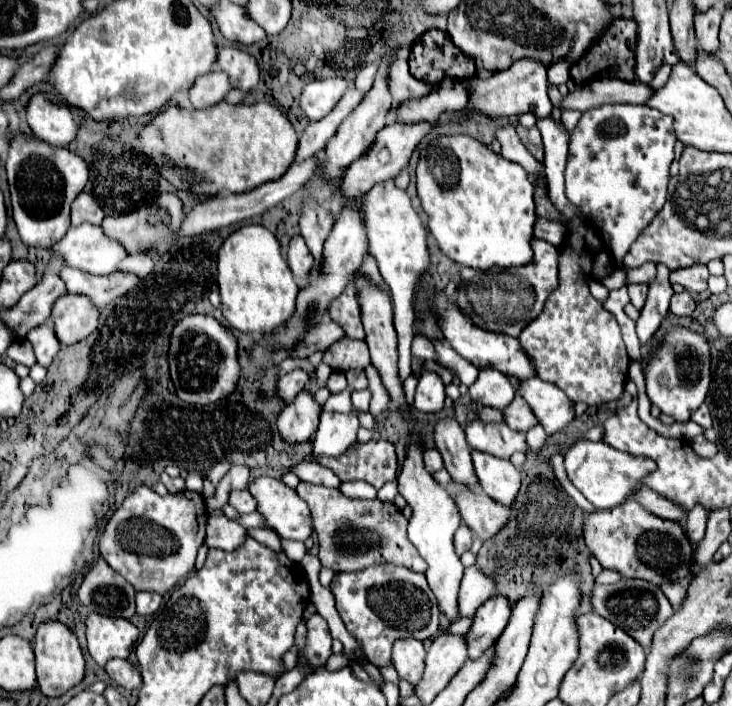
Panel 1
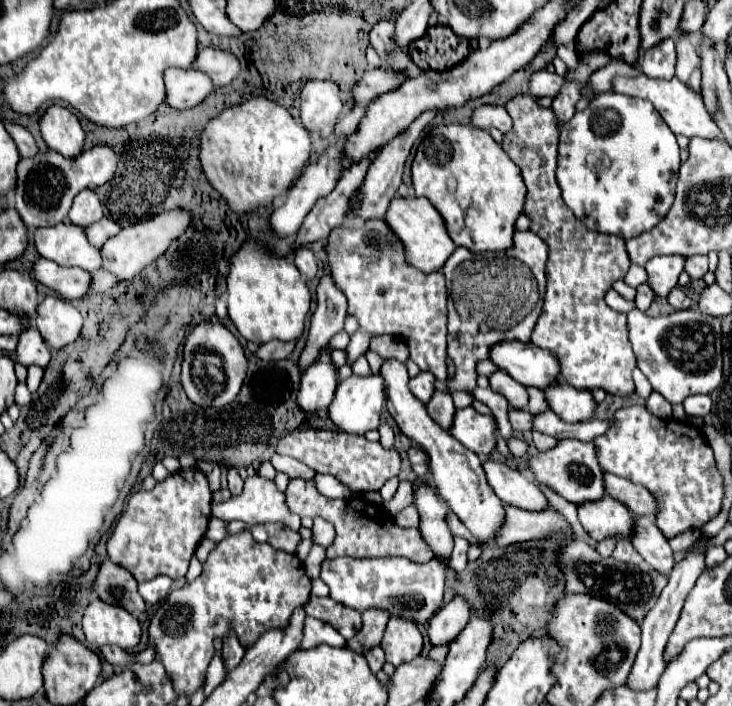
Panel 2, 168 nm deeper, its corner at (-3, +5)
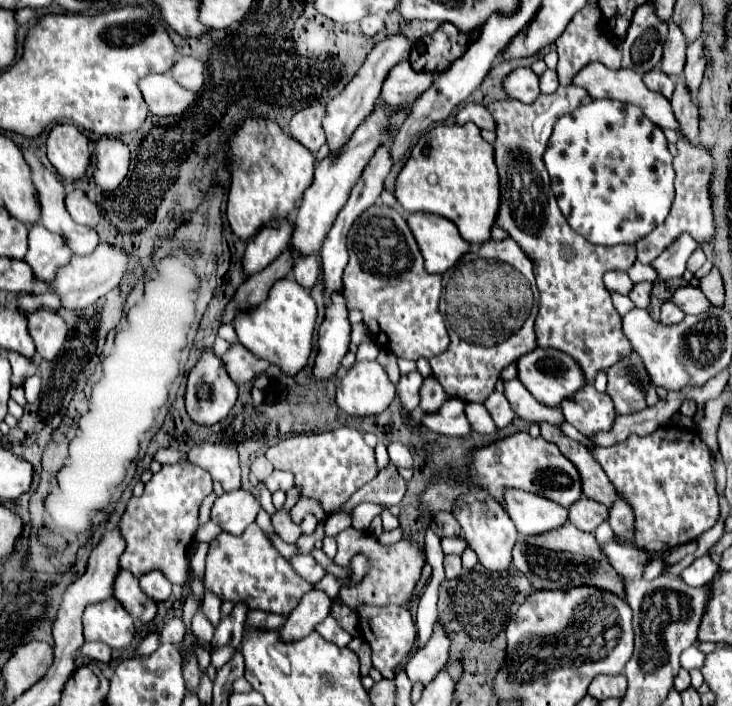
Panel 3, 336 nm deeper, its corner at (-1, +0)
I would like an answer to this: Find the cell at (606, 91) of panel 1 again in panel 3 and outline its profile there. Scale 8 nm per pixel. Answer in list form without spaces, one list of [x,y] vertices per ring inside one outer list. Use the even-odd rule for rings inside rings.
[[[514,69],[504,79],[504,89],[508,97],[532,103],[538,99],[538,75],[532,69]]]

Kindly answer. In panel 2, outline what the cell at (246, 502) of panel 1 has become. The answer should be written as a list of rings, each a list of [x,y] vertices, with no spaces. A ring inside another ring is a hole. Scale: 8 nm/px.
[[[230,466],[228,468],[228,488],[230,488],[230,492],[232,494],[240,494],[242,492],[242,484],[244,484],[244,480],[240,478],[238,470],[234,466]]]

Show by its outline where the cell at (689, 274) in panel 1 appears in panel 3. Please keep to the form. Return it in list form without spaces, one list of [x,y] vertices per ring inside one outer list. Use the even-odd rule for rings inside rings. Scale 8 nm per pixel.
[[[698,247],[698,249],[690,255],[690,259],[688,259],[688,271],[690,271],[690,273],[696,273],[696,271],[704,265],[704,261],[706,261],[706,255],[704,255],[704,251]]]

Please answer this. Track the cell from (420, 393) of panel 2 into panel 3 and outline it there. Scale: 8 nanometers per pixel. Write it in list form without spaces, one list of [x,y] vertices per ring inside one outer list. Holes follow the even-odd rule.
[[[412,371],[408,375],[402,375],[398,381],[398,399],[404,409],[414,411],[420,401],[420,387],[422,387],[422,375],[418,371]]]

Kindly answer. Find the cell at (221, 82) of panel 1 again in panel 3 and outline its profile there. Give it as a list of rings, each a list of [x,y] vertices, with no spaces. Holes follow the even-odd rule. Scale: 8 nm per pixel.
[[[168,73],[166,75],[148,75],[140,81],[140,91],[148,103],[148,109],[154,115],[180,115],[192,107],[196,93],[184,89]]]

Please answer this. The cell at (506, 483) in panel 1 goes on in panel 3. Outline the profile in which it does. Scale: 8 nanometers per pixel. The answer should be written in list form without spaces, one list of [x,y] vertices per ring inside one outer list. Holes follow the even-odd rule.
[[[504,489],[504,509],[520,535],[538,535],[564,525],[568,509],[520,489]]]

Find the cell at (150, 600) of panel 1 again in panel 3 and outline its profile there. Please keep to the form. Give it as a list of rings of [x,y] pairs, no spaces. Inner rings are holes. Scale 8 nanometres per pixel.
[[[150,571],[144,577],[140,577],[140,587],[146,597],[150,597],[156,603],[162,603],[170,597],[170,581],[160,571]]]

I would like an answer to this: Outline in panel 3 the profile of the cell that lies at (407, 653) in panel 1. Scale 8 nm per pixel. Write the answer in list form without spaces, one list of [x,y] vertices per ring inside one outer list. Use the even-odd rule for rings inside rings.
[[[388,605],[388,607],[364,607],[356,611],[360,617],[360,635],[370,643],[372,647],[372,663],[374,667],[382,673],[382,677],[392,679],[396,675],[398,665],[412,653],[414,643],[416,643],[416,625],[414,619],[410,615],[410,611],[406,611],[404,607],[398,605]]]

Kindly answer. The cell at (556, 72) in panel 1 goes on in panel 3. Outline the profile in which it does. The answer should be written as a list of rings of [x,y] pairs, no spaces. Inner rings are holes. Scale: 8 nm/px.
[[[546,69],[544,75],[540,75],[540,91],[544,95],[552,95],[558,89],[558,79],[556,79],[556,71]]]

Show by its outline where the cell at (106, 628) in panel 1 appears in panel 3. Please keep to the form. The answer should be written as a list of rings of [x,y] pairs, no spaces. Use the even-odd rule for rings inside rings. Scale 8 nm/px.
[[[116,599],[88,605],[82,623],[86,641],[102,641],[112,649],[126,649],[136,637],[132,617]]]

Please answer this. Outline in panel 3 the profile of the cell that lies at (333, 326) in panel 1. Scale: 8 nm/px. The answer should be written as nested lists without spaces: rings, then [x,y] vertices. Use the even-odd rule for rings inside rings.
[[[234,343],[224,355],[222,361],[226,365],[228,375],[236,381],[236,383],[244,383],[250,381],[250,377],[260,375],[266,367],[270,367],[270,361],[264,361],[260,357],[256,357],[254,353],[250,353],[244,345]]]

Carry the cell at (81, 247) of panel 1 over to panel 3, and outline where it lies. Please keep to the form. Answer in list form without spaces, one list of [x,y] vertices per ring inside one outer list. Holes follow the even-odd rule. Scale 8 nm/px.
[[[36,223],[28,233],[28,253],[24,261],[32,267],[36,277],[44,281],[52,281],[60,267],[68,265],[72,259],[72,249],[66,245],[64,237],[44,229],[44,225]]]

